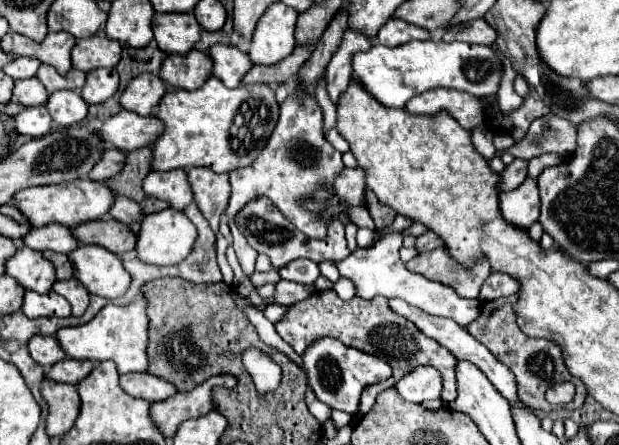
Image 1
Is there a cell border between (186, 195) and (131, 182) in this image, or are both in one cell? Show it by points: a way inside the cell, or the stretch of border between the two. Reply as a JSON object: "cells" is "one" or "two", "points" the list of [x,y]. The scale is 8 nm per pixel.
{"cells":"two","points":[[152,170],[143,181],[143,189],[145,190],[145,193],[147,193],[147,195],[166,201],[166,204],[169,204],[170,208]]}

